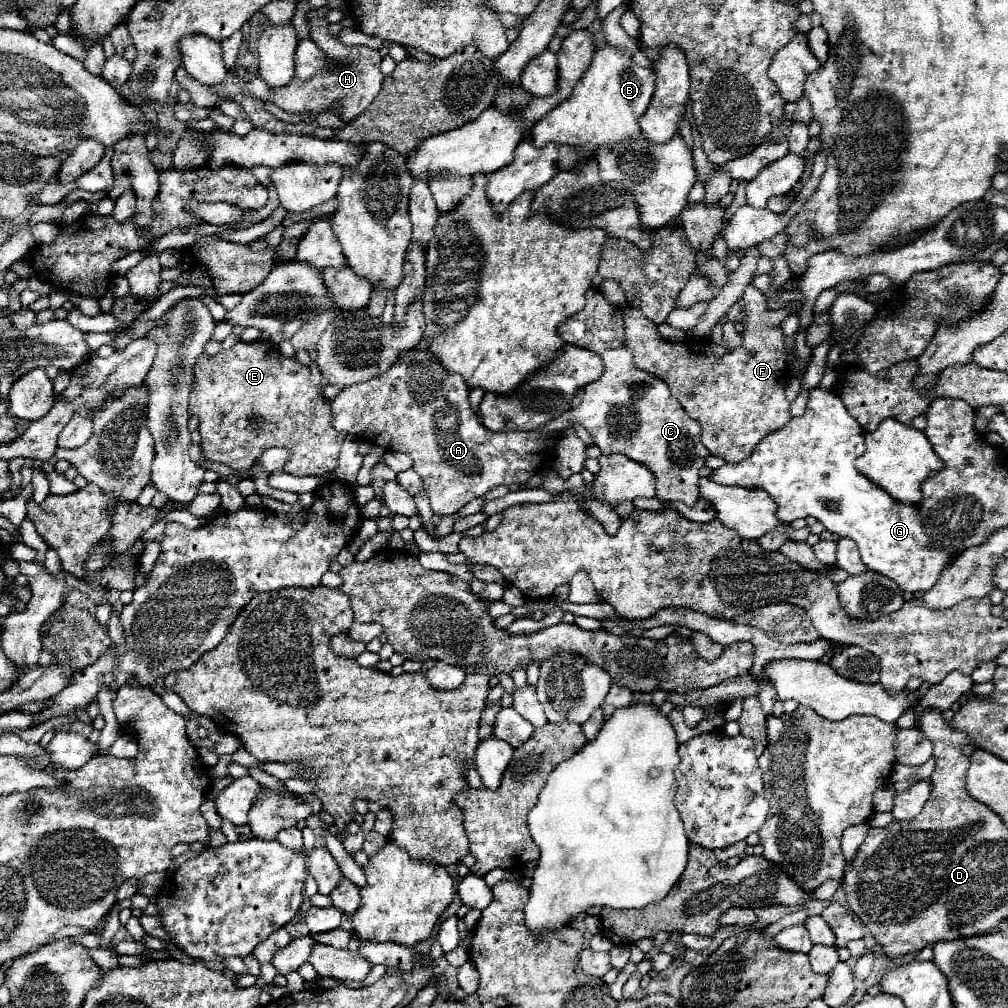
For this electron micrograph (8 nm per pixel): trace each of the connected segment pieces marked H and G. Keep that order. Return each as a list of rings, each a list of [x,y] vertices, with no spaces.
[[[308,17],[310,39],[324,51],[326,59],[330,61],[330,65],[322,73],[314,75],[314,79],[308,79],[308,81],[294,79],[290,81],[290,85],[282,85],[282,89],[270,89],[260,77],[256,77],[254,81],[246,83],[242,93],[264,103],[274,103],[286,113],[316,113],[316,111],[338,105],[336,107],[338,117],[344,123],[358,117],[374,101],[384,81],[384,75],[380,71],[382,55],[380,51],[374,51],[364,45],[354,45],[354,47],[344,45],[336,35],[328,31],[328,27],[330,27],[330,21],[326,17]]]
[[[816,387],[810,391],[806,411],[800,417],[792,417],[782,429],[768,433],[740,463],[724,463],[722,467],[712,471],[712,481],[720,485],[738,485],[750,489],[764,489],[770,493],[772,501],[776,503],[776,517],[782,523],[792,523],[794,519],[802,517],[816,517],[828,531],[848,537],[856,541],[862,563],[876,573],[882,573],[896,581],[902,591],[928,591],[936,581],[944,567],[950,565],[950,555],[934,549],[930,539],[922,531],[922,523],[914,505],[904,505],[894,501],[886,491],[870,483],[864,475],[860,475],[854,467],[858,455],[864,453],[864,429],[858,421],[846,411],[844,403],[828,389]]]

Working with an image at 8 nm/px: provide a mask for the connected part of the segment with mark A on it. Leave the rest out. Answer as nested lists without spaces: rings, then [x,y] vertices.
[[[416,347],[398,355],[396,365],[392,365],[380,377],[344,387],[344,391],[332,401],[332,425],[336,431],[352,433],[362,441],[368,439],[372,445],[380,445],[388,451],[408,453],[414,459],[414,469],[422,477],[424,489],[430,495],[432,511],[440,515],[456,513],[466,503],[486,495],[498,485],[526,483],[542,467],[548,467],[552,463],[556,445],[556,437],[550,437],[542,431],[486,431],[480,419],[472,413],[472,407],[468,403],[468,387],[462,377],[458,377],[458,373],[446,373],[446,369],[438,365],[438,357],[434,357],[430,349]]]

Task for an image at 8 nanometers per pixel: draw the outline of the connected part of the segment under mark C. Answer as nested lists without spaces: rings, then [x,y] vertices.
[[[608,349],[602,353],[602,363],[602,377],[584,387],[584,399],[574,409],[574,423],[590,431],[602,453],[622,453],[650,467],[658,481],[656,497],[660,501],[682,501],[694,507],[698,471],[710,455],[700,441],[700,425],[688,417],[662,379],[634,367],[634,355],[628,349]]]

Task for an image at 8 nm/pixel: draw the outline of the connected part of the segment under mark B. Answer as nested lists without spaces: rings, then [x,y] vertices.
[[[604,43],[594,55],[584,77],[574,87],[572,95],[552,109],[542,121],[532,127],[534,145],[566,143],[582,147],[582,161],[594,157],[602,145],[618,145],[624,139],[636,139],[638,117],[646,111],[654,93],[654,73],[648,67],[636,67],[634,59],[624,55],[618,47]]]

